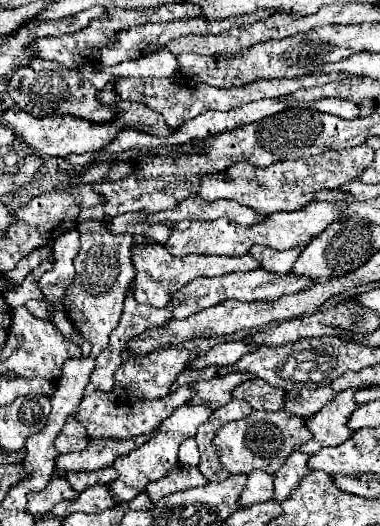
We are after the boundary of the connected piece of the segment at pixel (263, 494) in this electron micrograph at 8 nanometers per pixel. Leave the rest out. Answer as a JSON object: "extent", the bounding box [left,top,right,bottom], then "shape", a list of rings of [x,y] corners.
{"extent":[238,470,272,508],"shape":[[[254,470],[248,474],[248,484],[240,494],[240,502],[238,508],[246,508],[252,506],[256,502],[266,502],[272,500],[272,476],[268,476],[266,472]]]}

